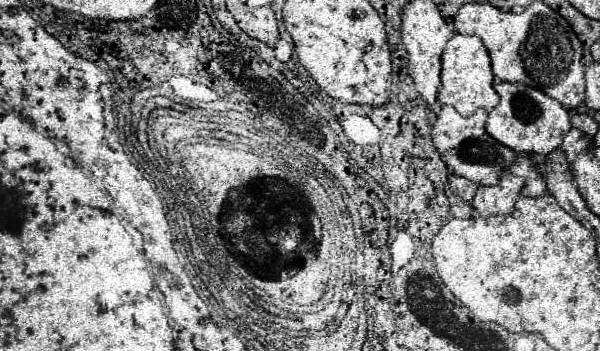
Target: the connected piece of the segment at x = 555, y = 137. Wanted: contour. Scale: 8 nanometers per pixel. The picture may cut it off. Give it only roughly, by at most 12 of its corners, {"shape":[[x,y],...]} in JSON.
{"shape":[[495,81],[485,129],[517,153],[549,155],[571,115],[541,89]]}

